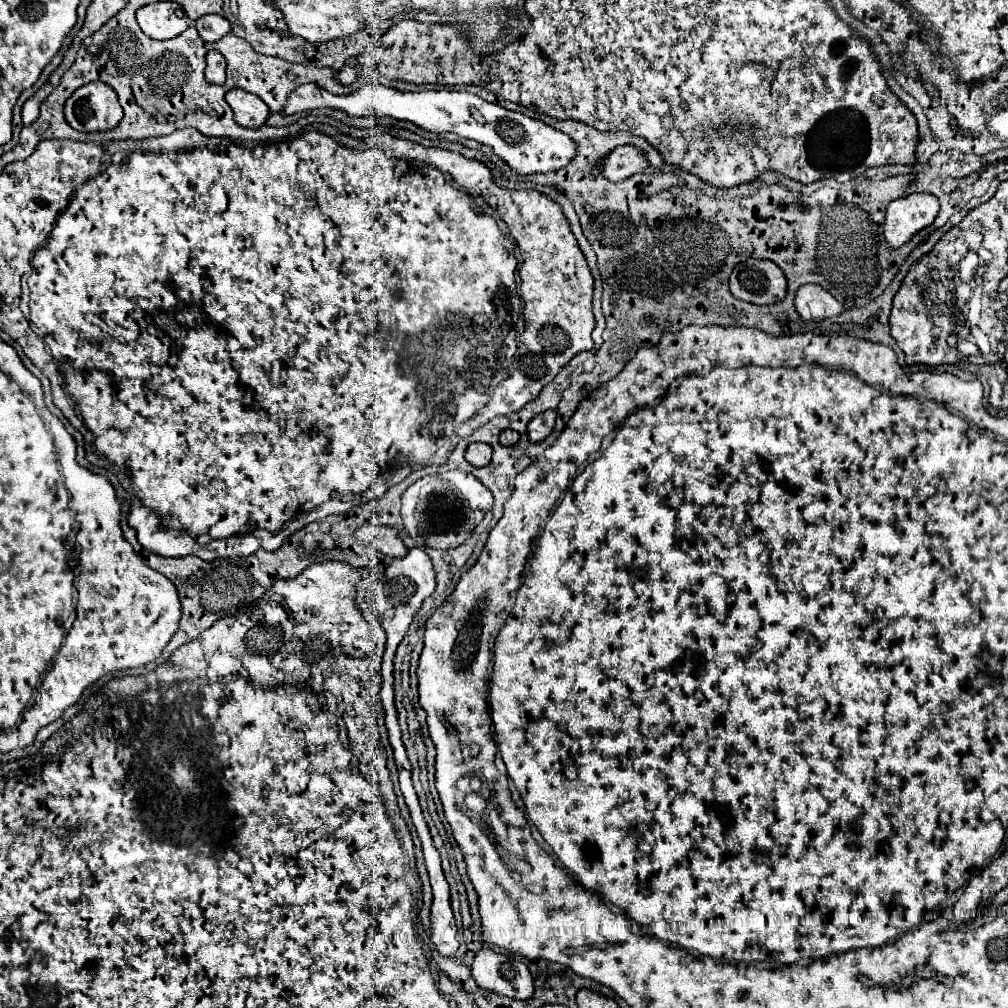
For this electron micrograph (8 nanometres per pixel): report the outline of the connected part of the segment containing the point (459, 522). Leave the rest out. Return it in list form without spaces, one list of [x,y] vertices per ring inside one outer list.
[[[447,471],[441,475],[431,475],[415,481],[401,495],[401,515],[409,537],[419,547],[431,549],[455,549],[465,543],[477,523],[483,519],[485,511],[493,505],[491,491],[471,473]]]

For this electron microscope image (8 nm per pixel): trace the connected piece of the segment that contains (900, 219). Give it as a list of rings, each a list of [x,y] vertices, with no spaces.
[[[913,193],[895,199],[887,207],[885,217],[885,237],[889,245],[901,247],[917,231],[931,225],[939,213],[939,199],[931,193]]]

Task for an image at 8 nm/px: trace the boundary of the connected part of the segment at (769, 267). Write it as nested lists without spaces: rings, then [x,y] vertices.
[[[751,257],[733,269],[729,289],[737,299],[755,305],[773,305],[785,299],[787,279],[783,269],[773,261]]]

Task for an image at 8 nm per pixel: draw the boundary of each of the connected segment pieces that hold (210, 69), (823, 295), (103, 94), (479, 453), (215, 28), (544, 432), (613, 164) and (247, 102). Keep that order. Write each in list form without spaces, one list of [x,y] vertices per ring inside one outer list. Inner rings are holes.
[[[209,51],[207,53],[205,79],[213,85],[223,85],[225,83],[225,59],[219,51]]]
[[[803,285],[795,297],[795,309],[805,321],[821,321],[843,313],[843,305],[819,285]]]
[[[93,81],[79,87],[65,101],[65,119],[73,129],[83,133],[109,131],[123,119],[123,109],[109,85]]]
[[[473,443],[465,451],[465,459],[473,467],[485,467],[491,461],[491,453],[493,453],[493,449],[487,443]]]
[[[203,15],[201,19],[195,21],[195,29],[199,31],[203,41],[215,43],[215,41],[219,41],[221,37],[225,37],[231,31],[231,25],[221,15]]]
[[[545,411],[543,415],[537,415],[535,419],[531,419],[531,423],[527,427],[529,441],[541,443],[547,435],[551,435],[553,425],[555,425],[555,417],[557,417],[557,411]]]
[[[623,145],[613,149],[605,161],[603,161],[603,175],[609,181],[623,181],[627,177],[633,177],[635,173],[645,173],[649,169],[649,161],[643,155],[643,151],[639,151],[633,145]]]
[[[233,89],[225,95],[225,101],[235,113],[235,121],[243,127],[261,127],[269,117],[269,107],[253,93]]]

